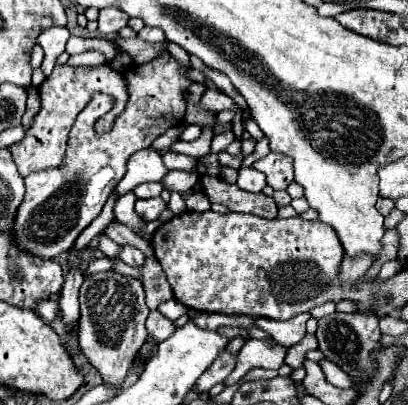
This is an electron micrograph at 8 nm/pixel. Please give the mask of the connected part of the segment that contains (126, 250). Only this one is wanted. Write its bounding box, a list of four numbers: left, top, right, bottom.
[116,245,144,267]

